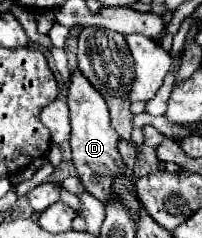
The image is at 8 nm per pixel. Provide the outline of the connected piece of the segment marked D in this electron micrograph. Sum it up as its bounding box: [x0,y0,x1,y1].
[66,70,126,204]

